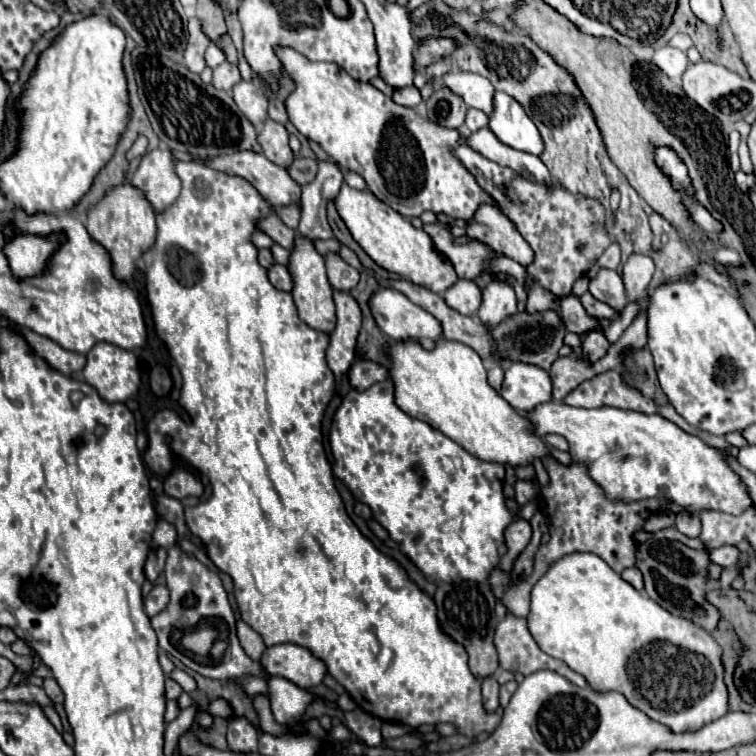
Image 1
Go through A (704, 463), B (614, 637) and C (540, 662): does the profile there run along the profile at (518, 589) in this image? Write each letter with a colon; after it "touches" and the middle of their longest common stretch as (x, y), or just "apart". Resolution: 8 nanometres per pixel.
A: touches (605, 492)
B: touches (560, 558)
C: touches (515, 614)

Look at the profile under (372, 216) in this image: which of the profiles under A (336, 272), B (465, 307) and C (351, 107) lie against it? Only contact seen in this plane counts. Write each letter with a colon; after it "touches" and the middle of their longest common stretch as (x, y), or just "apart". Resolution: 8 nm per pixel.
A: apart
B: touches (449, 286)
C: touches (389, 205)

